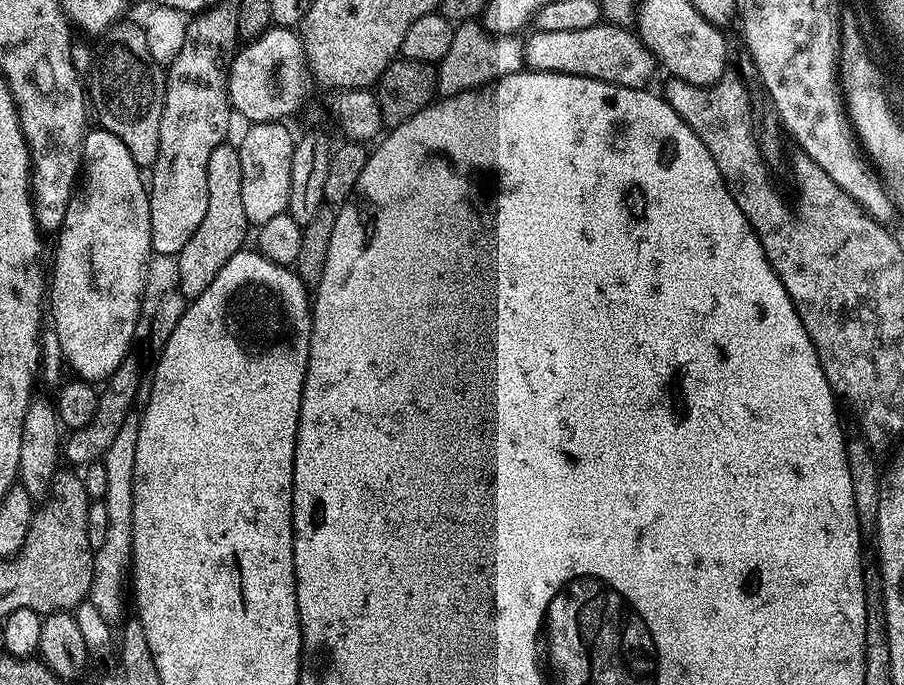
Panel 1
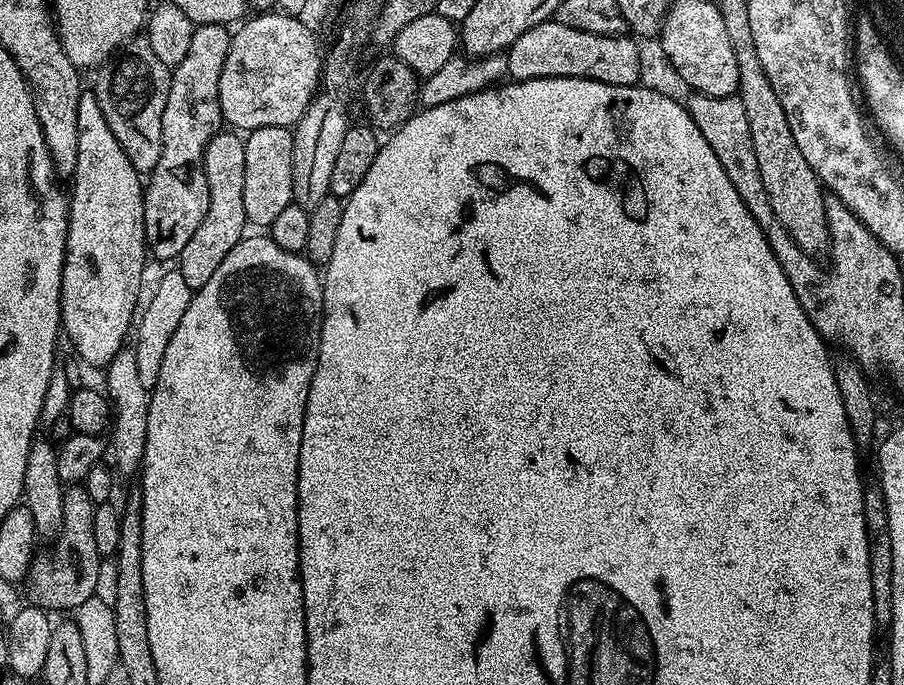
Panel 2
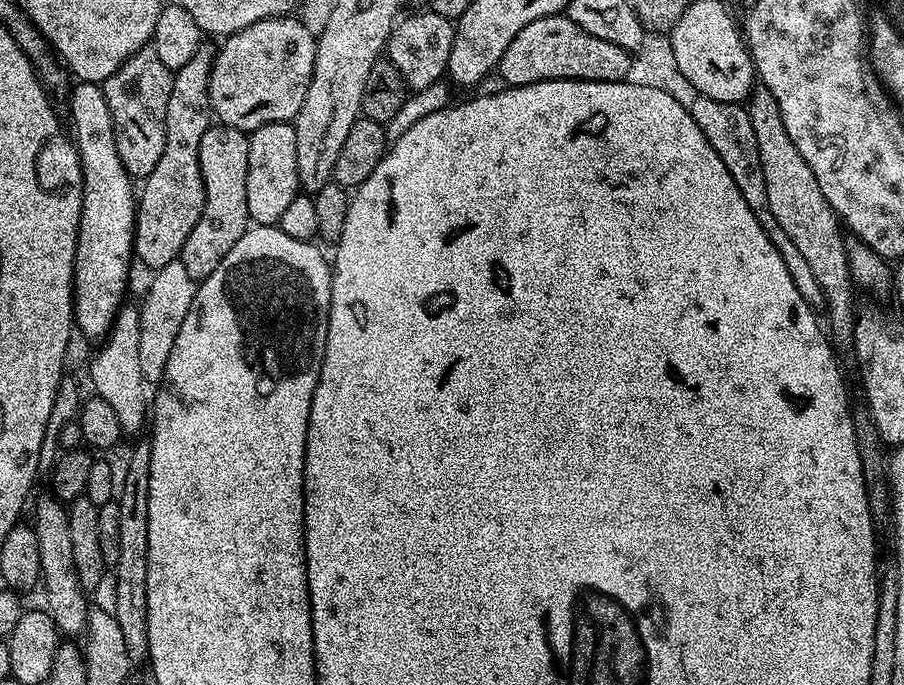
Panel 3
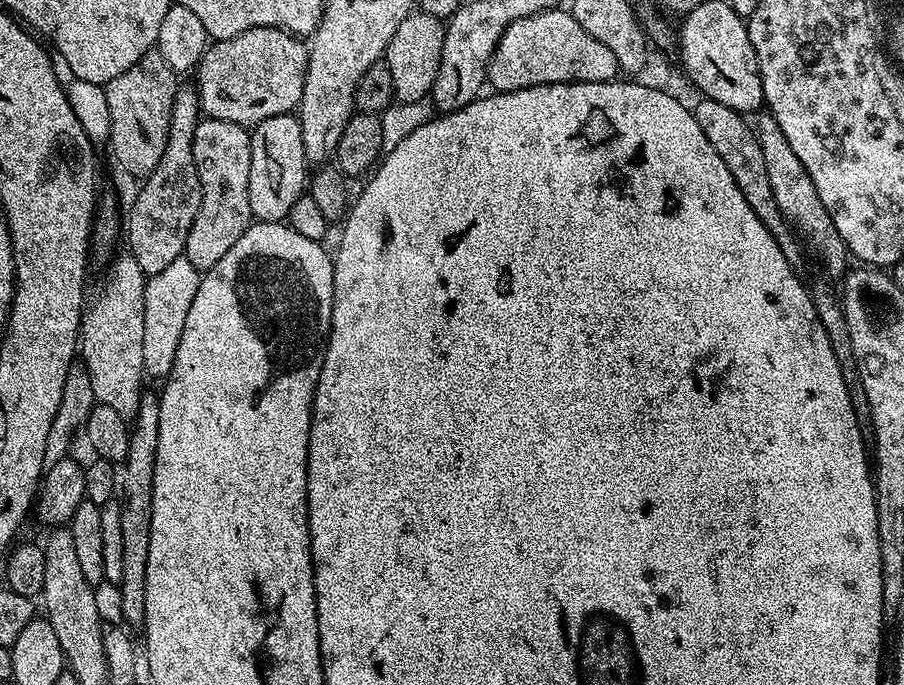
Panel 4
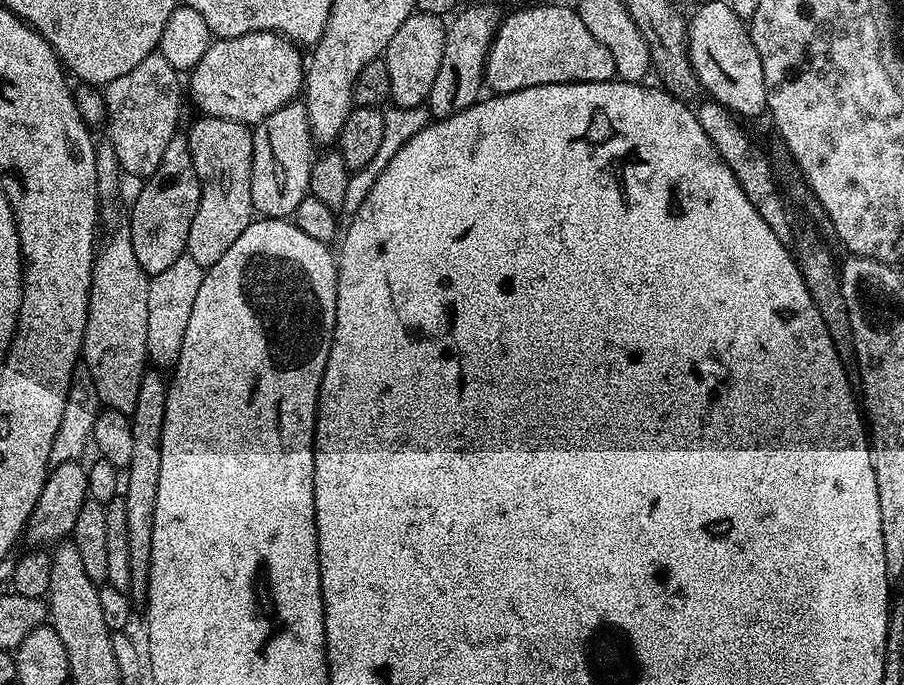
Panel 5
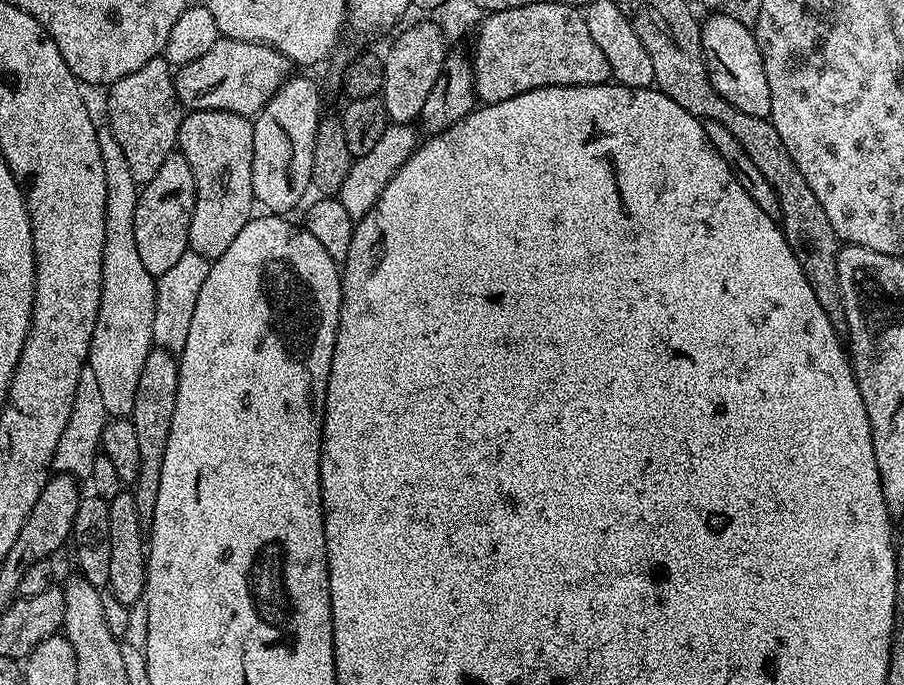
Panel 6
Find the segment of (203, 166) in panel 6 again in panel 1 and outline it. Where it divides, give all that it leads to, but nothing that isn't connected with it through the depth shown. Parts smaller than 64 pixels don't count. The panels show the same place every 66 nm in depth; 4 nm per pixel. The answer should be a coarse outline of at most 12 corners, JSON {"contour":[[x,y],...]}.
{"contour":[[219,144],[202,223],[174,260],[186,298],[245,247],[242,158]]}

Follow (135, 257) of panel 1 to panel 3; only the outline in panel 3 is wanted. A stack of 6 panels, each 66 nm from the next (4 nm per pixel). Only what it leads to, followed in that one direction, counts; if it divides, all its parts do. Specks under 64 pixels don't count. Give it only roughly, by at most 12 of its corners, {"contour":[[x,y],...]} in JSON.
{"contour":[[73,83],[84,197],[74,324],[107,336],[134,264],[137,193],[99,84]]}

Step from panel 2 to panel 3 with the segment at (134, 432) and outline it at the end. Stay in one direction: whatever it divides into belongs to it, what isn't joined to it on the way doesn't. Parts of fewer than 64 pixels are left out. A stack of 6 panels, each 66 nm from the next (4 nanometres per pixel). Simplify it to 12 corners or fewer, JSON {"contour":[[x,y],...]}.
{"contour":[[131,302],[92,360],[95,395],[121,433],[145,431],[150,396],[138,366],[142,312]]}

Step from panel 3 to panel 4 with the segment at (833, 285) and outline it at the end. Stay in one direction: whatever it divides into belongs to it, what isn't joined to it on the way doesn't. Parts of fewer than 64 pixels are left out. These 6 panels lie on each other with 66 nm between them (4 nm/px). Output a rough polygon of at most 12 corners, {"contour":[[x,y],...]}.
{"contour":[[768,118],[758,130],[780,212],[824,236],[829,277],[843,277],[850,253],[816,187]]}

